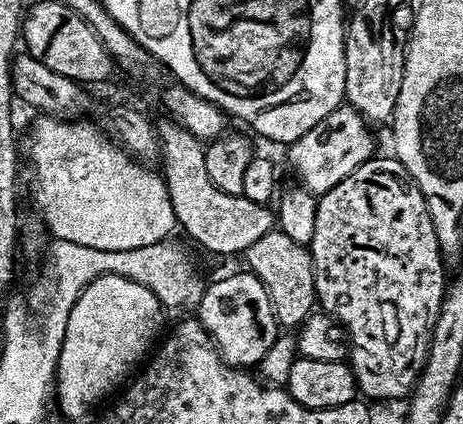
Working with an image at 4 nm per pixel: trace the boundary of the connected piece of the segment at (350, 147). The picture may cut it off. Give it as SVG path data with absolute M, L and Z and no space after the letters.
M346 104L339 106L325 120L313 124L305 136L296 142L290 143L287 158L291 161L293 169L299 173L298 181L302 187L318 196L329 192L345 176L349 176L361 164L368 162L376 153L375 138L371 135L368 119L364 118L358 110Z

